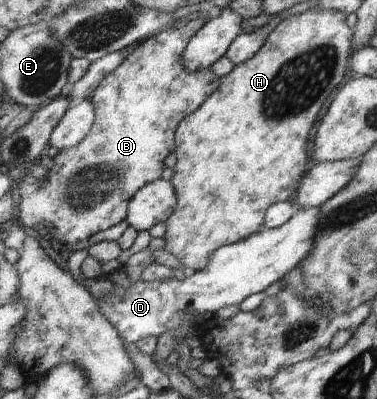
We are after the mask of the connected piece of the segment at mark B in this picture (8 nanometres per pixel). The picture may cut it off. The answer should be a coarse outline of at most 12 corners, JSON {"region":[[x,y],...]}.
{"region":[[177,20],[101,81],[96,121],[42,178],[22,226],[80,251],[161,179],[179,123],[221,87]]}

